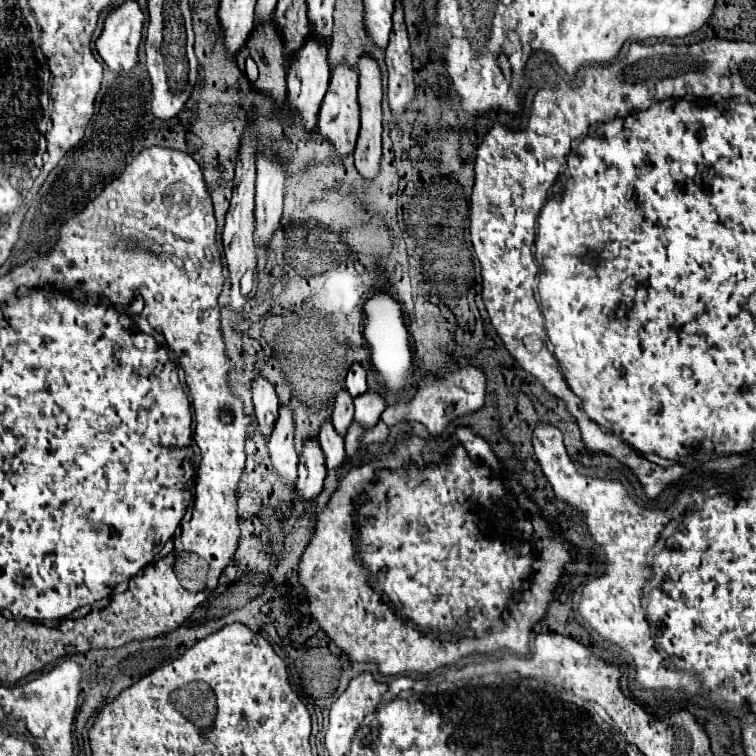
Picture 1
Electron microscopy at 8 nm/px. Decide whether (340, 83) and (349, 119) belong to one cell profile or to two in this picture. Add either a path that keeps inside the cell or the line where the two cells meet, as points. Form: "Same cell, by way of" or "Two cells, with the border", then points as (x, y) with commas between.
Same cell, by way of (345, 110)

